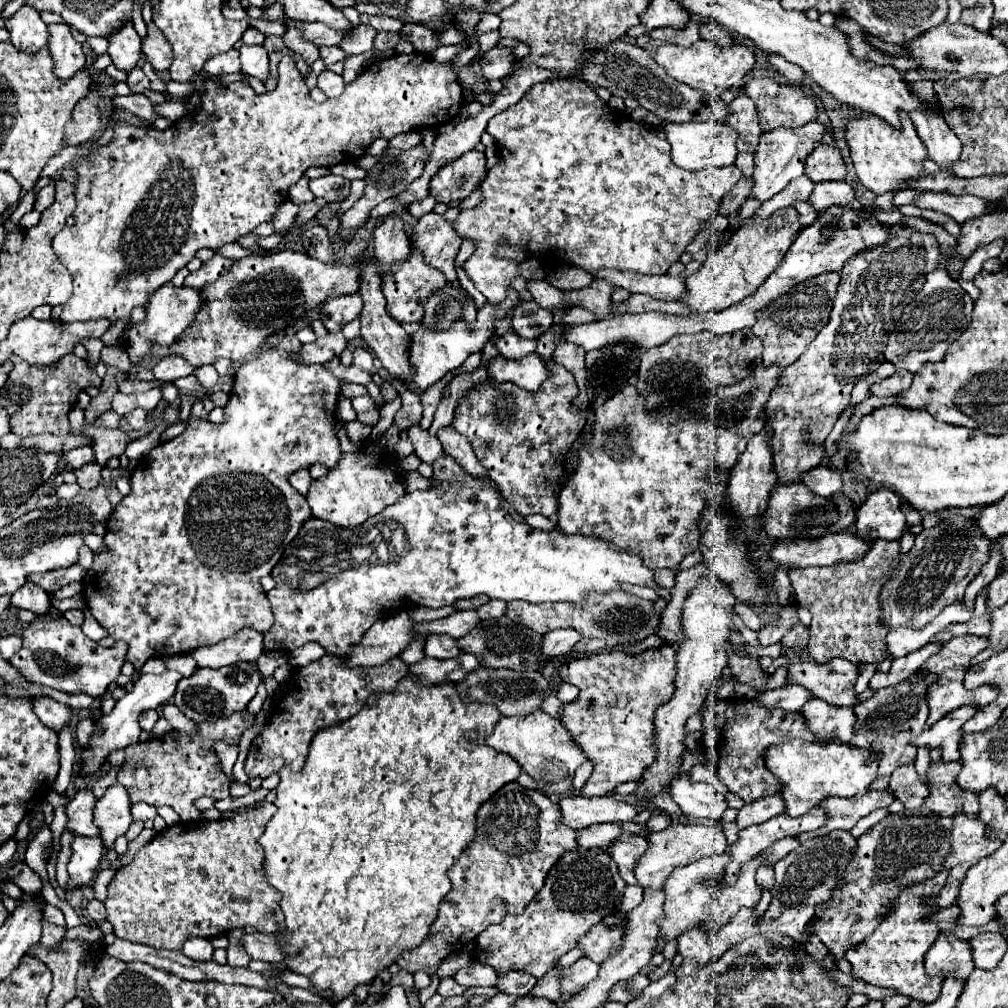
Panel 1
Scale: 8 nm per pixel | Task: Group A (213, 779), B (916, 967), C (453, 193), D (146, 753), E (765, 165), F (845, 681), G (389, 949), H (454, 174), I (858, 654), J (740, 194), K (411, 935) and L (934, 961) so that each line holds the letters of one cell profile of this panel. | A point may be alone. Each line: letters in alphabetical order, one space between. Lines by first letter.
A D
B
C H
E
F
G K
I
J
L

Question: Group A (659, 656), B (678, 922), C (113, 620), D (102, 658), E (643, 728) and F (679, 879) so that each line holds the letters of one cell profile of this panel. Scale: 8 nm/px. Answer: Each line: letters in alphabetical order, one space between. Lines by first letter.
A E
B F
C
D

